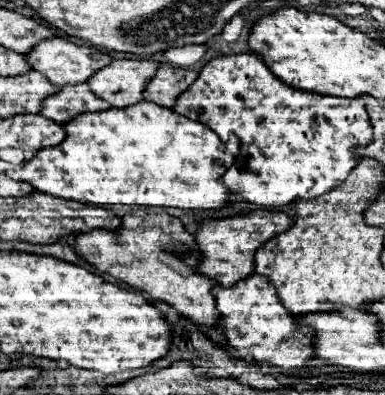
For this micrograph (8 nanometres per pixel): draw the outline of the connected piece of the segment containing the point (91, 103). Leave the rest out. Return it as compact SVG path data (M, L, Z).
M67 84L67 88L61 88L59 92L55 92L55 96L47 96L47 100L43 100L43 108L39 110L39 114L49 120L55 120L57 124L65 124L77 114L107 108L109 104L97 98L87 88L87 84Z

